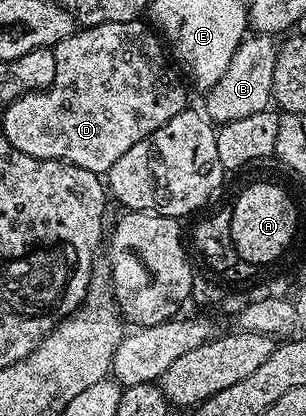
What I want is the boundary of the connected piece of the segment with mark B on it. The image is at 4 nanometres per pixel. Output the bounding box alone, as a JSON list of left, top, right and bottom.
[204,33,278,124]

